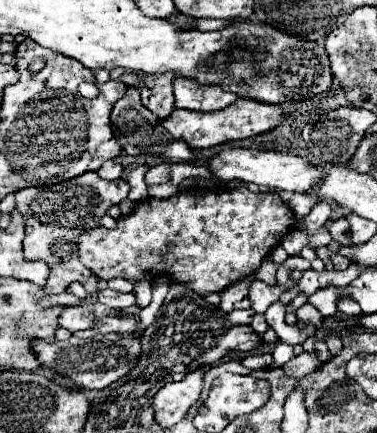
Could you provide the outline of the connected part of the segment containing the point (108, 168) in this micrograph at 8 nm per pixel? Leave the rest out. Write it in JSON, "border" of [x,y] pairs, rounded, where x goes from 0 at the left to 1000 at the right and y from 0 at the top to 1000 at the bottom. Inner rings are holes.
{"border":[[[284,370],[284,374],[273,374],[273,383],[257,393],[257,402],[263,402],[268,411],[305,416],[305,411],[321,411],[326,388],[321,388],[321,379],[305,374],[305,370]]]}

